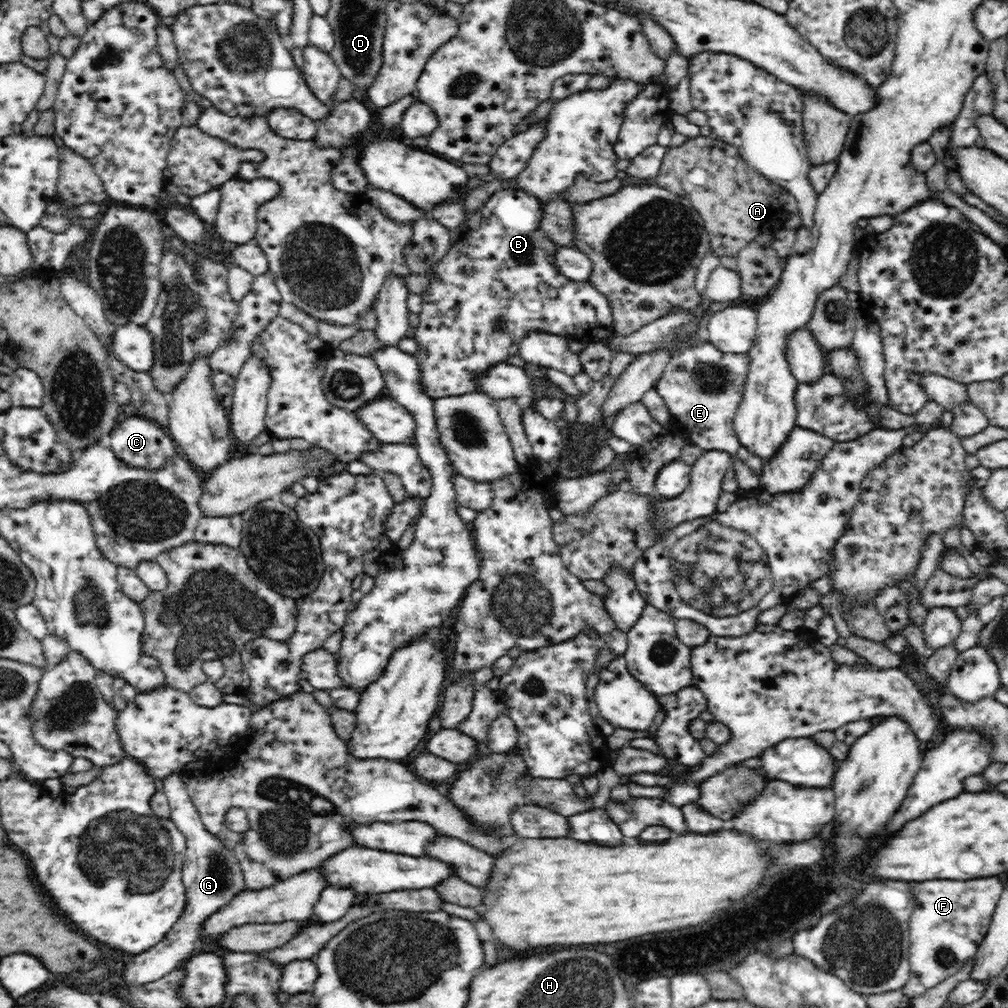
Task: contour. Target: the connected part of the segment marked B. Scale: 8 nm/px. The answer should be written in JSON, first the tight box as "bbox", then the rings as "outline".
{"bbox":[413,188,613,399],"outline":[[[522,188],[502,189],[494,192],[481,208],[482,220],[480,226],[469,230],[464,242],[458,240],[454,243],[451,249],[432,266],[431,270],[426,272],[424,277],[428,277],[427,289],[419,294],[423,303],[419,312],[420,321],[413,336],[416,339],[418,350],[413,356],[416,363],[418,363],[418,367],[420,367],[421,386],[424,387],[424,392],[430,399],[479,392],[480,387],[477,387],[477,378],[480,378],[482,374],[488,374],[497,364],[506,363],[508,356],[518,356],[518,346],[525,337],[528,337],[528,334],[544,332],[567,338],[583,339],[586,343],[602,341],[613,334],[613,314],[609,308],[607,297],[602,292],[598,292],[589,280],[576,282],[558,272],[555,266],[555,252],[558,245],[550,240],[549,236],[540,228],[541,212],[542,201],[522,190]]]}

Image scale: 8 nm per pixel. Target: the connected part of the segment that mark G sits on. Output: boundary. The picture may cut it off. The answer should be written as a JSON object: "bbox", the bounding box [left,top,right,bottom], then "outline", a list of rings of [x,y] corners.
{"bbox":[124,771,248,986],"outline":[[[172,771],[162,779],[161,786],[169,802],[169,818],[185,838],[183,880],[186,906],[184,906],[180,919],[171,926],[161,941],[135,955],[125,966],[124,979],[126,979],[127,986],[142,986],[142,984],[156,982],[173,970],[181,968],[182,964],[192,956],[194,942],[200,940],[201,924],[204,920],[208,920],[208,916],[224,908],[226,904],[234,900],[239,892],[248,890],[244,874],[240,871],[240,865],[232,851],[228,851],[224,844],[205,829],[186,790],[183,771]]]}

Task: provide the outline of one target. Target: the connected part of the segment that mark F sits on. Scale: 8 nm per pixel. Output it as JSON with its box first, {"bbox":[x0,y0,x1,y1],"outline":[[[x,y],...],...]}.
{"bbox":[901,876,1004,1000],"outline":[[[990,876],[970,882],[924,880],[910,882],[910,886],[916,890],[916,910],[909,924],[909,980],[901,992],[912,1000],[975,960],[1004,892],[1004,884],[1000,878]]]}

